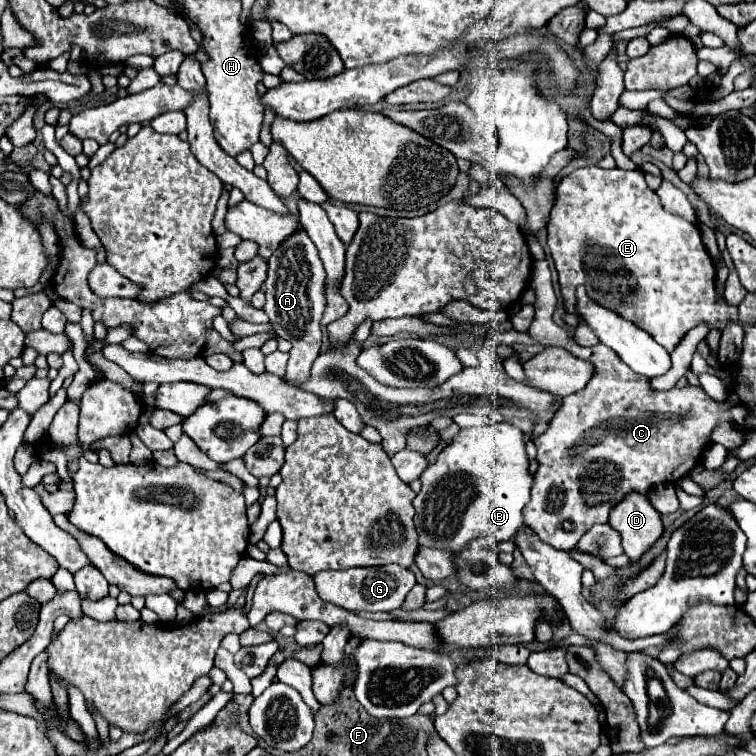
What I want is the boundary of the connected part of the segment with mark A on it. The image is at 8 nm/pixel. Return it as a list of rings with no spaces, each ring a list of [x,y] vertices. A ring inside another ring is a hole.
[[[297,231],[269,259],[269,269],[265,279],[265,305],[263,305],[263,311],[267,313],[275,333],[293,345],[287,363],[287,379],[293,379],[295,383],[307,381],[311,363],[317,359],[321,349],[319,321],[325,307],[323,287],[325,287],[325,271],[319,253],[315,251],[315,245],[311,243],[309,235],[305,235],[305,231]]]

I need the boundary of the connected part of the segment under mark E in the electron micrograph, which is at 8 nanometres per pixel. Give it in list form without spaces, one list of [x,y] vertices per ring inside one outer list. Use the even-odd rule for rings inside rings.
[[[589,163],[563,177],[559,181],[557,201],[547,225],[547,245],[559,273],[567,313],[575,313],[575,291],[579,285],[585,285],[591,301],[615,311],[619,317],[647,331],[659,345],[665,345],[667,353],[673,353],[683,335],[701,323],[719,331],[723,331],[729,323],[743,325],[737,307],[727,305],[725,297],[717,295],[715,265],[701,241],[699,227],[665,211],[657,193],[647,187],[643,171],[639,169],[601,169],[597,163]]]

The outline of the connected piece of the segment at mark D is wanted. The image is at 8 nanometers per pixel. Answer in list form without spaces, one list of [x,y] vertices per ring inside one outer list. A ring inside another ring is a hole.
[[[637,491],[629,493],[611,509],[609,525],[621,535],[623,551],[633,561],[663,535],[661,515],[649,499]]]

